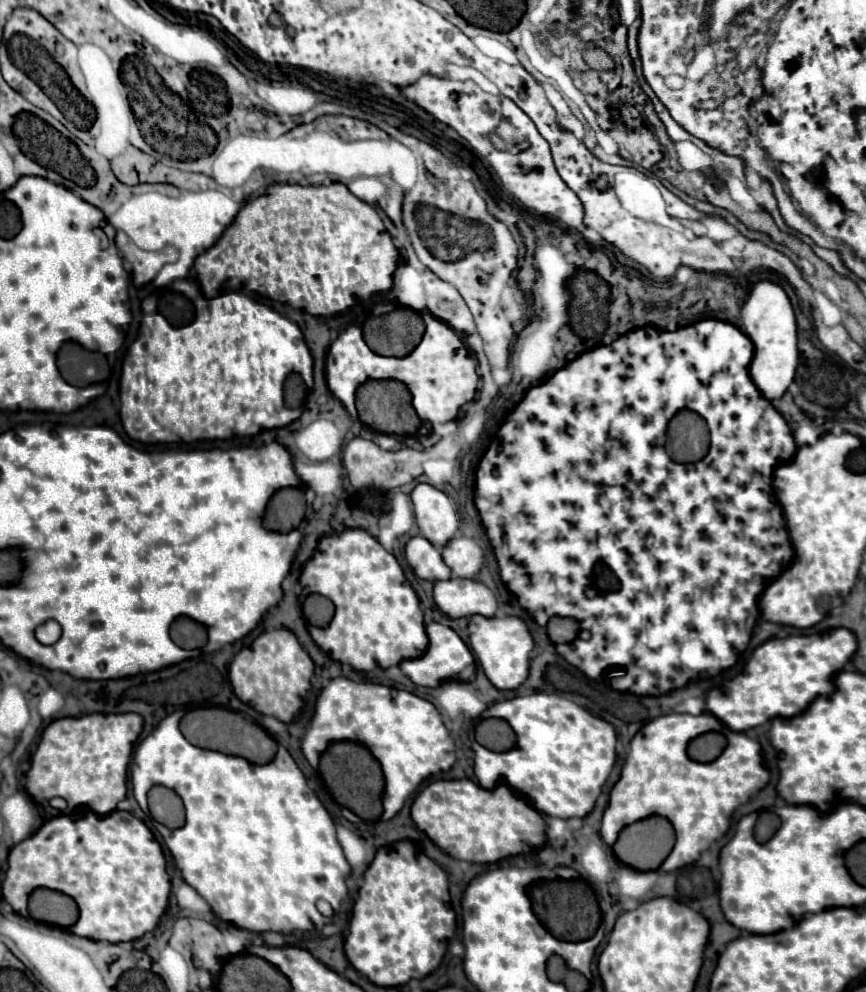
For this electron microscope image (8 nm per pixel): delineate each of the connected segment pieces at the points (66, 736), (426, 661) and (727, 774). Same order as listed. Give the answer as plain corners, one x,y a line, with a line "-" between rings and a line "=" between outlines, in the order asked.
93,713
85,717
65,717
53,721
41,737
41,743
31,759
31,769
27,773
27,791
29,795
47,811
57,815
49,805
51,797
63,797
69,803
69,811
87,809
95,815
109,815
115,811
117,803
127,795
127,771
132,759
134,745
143,729
143,717
139,713
=
431,623
427,625
427,635
429,635
429,647
425,651
425,655
417,657
417,659
409,659
403,661
399,667
403,669
403,673
415,683
415,685
423,685
423,687
439,687
443,681
449,679
457,679
461,675
461,671
471,665
473,653
469,651
469,647
463,643
463,639
451,629
445,627
441,623
=
689,713
661,715
649,721
631,741
621,779
615,783
609,807
603,813
601,837
607,845
615,845
619,831
649,815
663,815
677,829
675,853
665,859
661,871
675,871
695,863
713,841
721,839
729,829
731,815
769,783
769,771
763,767
761,745
745,733
725,731
729,745
711,763
691,761
687,743
701,735
689,729

